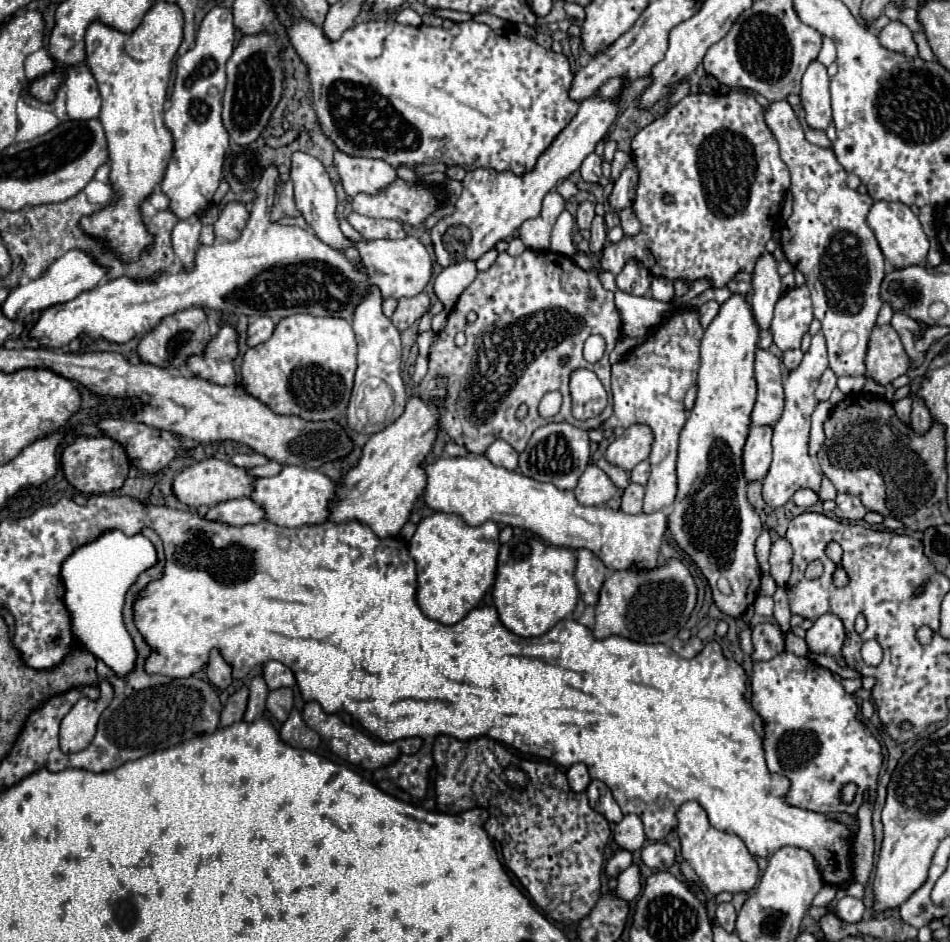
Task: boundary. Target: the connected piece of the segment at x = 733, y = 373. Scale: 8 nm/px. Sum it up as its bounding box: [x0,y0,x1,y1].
[669,293,763,617]

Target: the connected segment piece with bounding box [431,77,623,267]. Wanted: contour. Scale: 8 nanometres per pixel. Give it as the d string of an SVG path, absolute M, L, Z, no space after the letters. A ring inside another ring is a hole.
M609 79L595 97L583 101L579 105L577 115L571 119L571 123L555 137L555 141L539 155L533 171L527 171L523 175L515 175L511 171L491 171L491 169L479 169L469 171L463 179L463 191L455 203L455 213L449 217L441 217L431 227L431 239L433 239L433 251L437 257L437 263L441 267L449 267L457 263L459 259L479 259L483 253L487 253L491 247L495 247L499 241L511 237L513 231L519 229L519 225L525 219L537 217L541 211L543 197L567 175L577 171L583 163L583 159L595 151L595 145L607 135L607 129L615 121L617 115L617 97L621 93L621 79ZM451 225L463 225L471 231L471 241L461 245L459 251L443 243L443 235Z

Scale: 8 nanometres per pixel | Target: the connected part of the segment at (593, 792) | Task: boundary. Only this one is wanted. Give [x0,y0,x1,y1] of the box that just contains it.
[585,781,623,823]

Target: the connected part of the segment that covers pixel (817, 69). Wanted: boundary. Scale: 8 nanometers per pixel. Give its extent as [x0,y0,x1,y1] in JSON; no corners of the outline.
[801,61,831,129]

